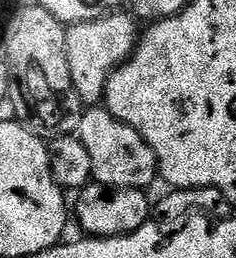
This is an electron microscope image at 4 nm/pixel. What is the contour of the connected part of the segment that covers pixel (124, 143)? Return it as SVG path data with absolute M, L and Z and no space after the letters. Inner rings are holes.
M105 106L87 107L76 133L88 149L92 161L92 180L109 188L149 189L153 180L159 179L158 163L153 150L132 126L120 122Z

